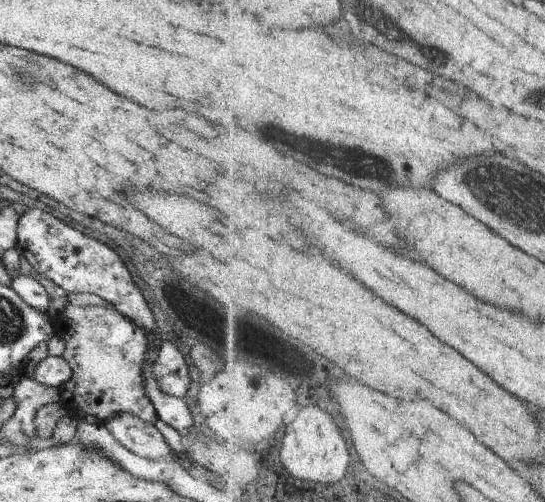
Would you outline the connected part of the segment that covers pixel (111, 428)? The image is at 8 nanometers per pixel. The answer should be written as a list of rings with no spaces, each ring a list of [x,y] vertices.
[[[118,414],[103,422],[103,426],[114,440],[118,440],[126,450],[138,457],[152,461],[174,457],[162,434],[153,424],[138,420],[136,416]]]

